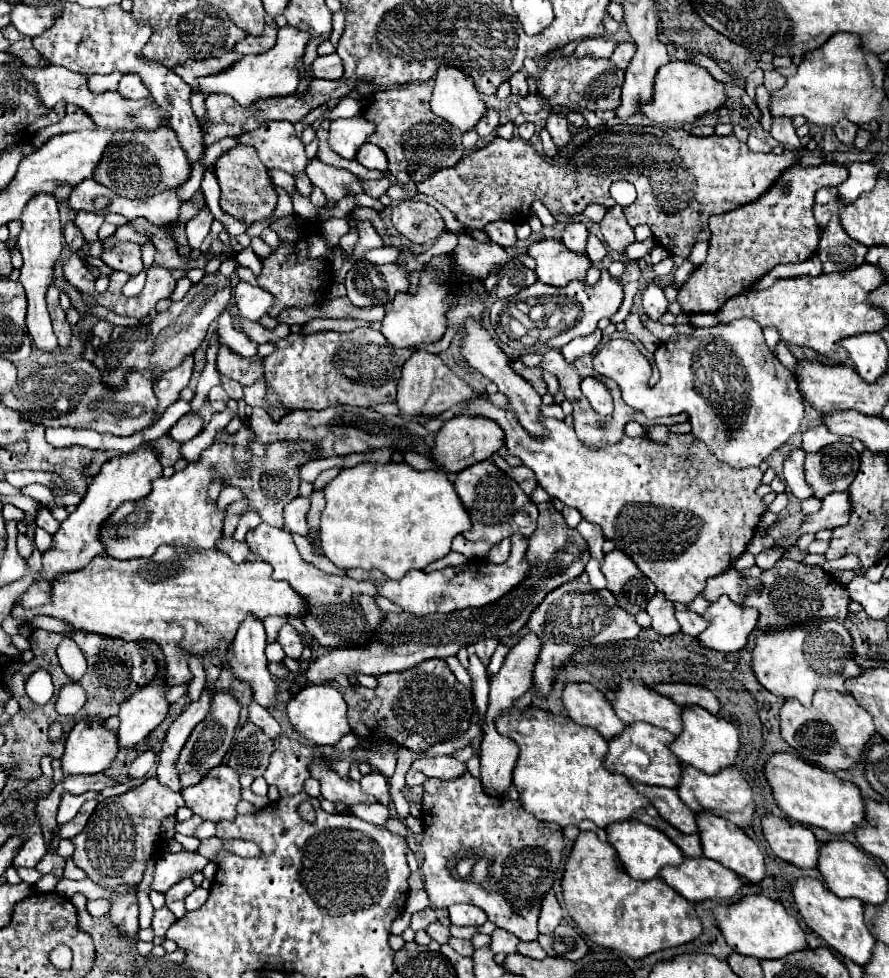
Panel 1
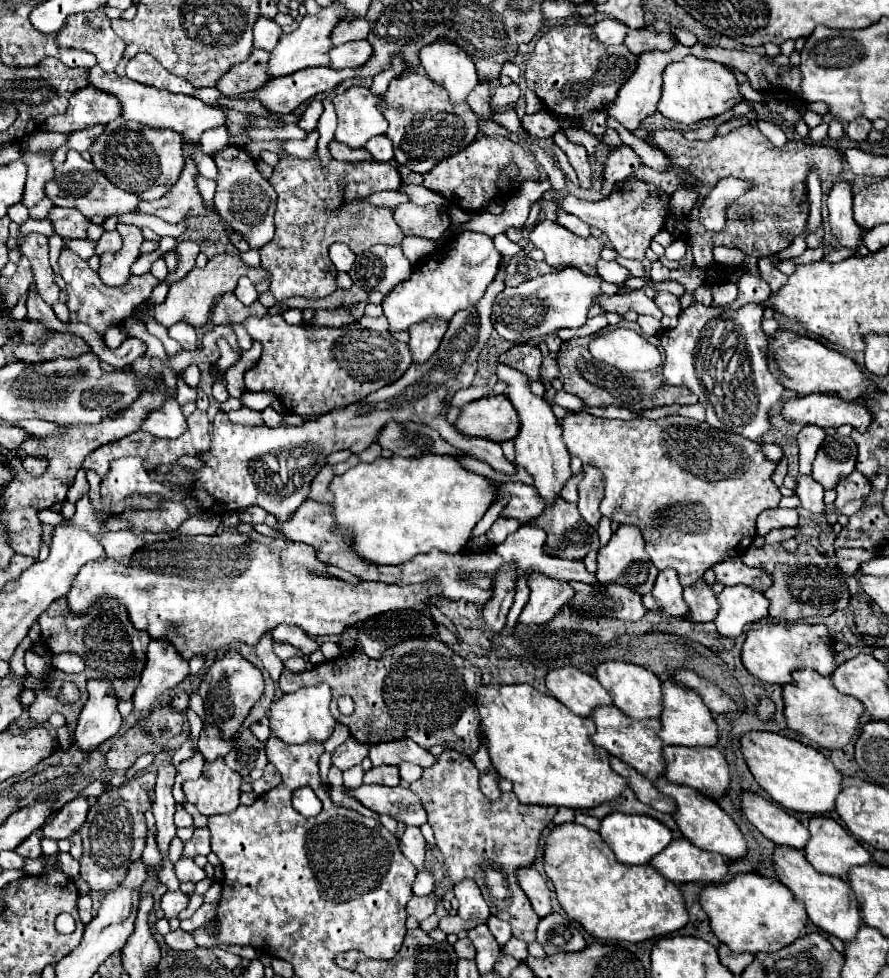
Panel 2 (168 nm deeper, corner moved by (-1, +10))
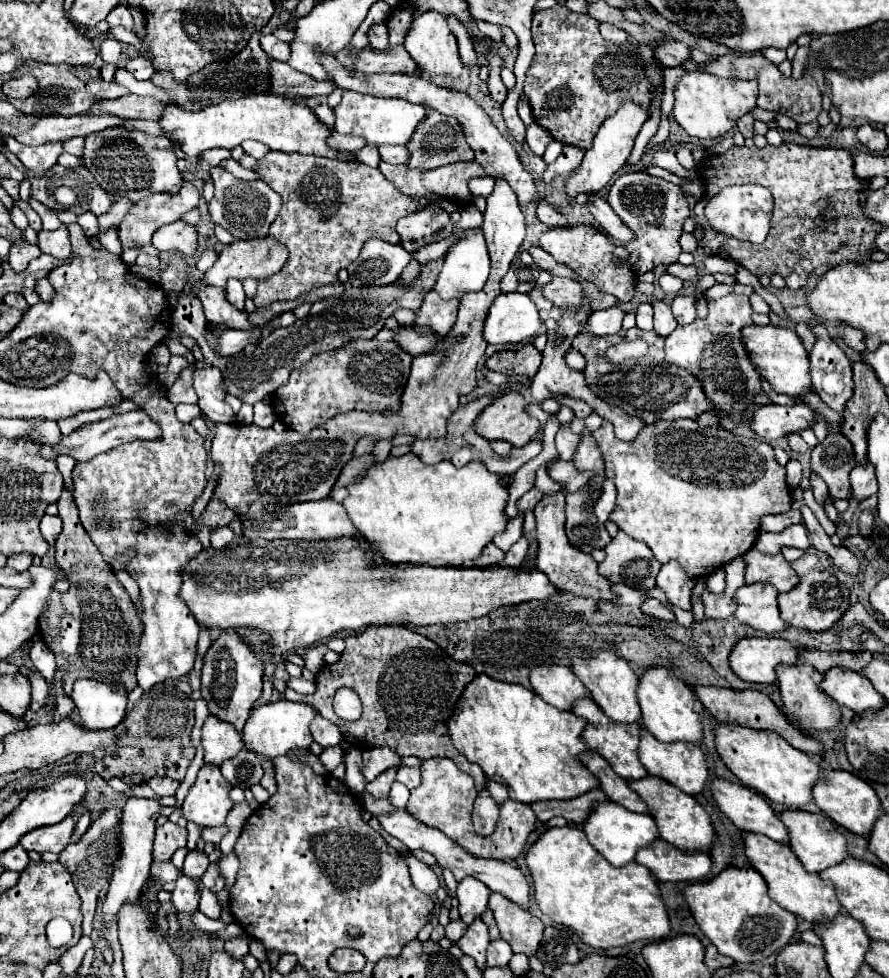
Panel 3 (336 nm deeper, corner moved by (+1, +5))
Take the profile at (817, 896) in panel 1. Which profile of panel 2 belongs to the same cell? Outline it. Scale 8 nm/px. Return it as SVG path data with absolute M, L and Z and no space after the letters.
M777 846L773 852L773 866L775 866L775 874L777 878L795 894L795 900L801 902L805 906L805 912L809 916L809 920L821 928L827 934L833 934L837 938L841 938L843 942L851 942L857 936L861 922L859 916L859 908L857 908L857 900L849 888L849 884L843 878L833 878L829 874L821 874L817 872L803 856L801 850L797 848L783 848Z

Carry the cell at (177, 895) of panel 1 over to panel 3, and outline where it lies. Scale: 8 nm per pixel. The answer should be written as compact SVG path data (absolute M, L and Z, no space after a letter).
M191 851L185 859L183 875L187 875L189 879L201 879L201 875L207 871L207 865L209 865L209 859L207 859L205 853Z

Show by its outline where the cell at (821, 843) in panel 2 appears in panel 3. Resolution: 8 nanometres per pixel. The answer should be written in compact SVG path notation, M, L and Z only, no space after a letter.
M783 811L779 819L789 829L789 847L799 857L807 871L823 871L831 865L841 863L847 857L847 839L837 831L837 827L823 813L807 813L807 811Z

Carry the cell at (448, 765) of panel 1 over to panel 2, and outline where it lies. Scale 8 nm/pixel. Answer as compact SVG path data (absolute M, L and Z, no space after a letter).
M393 740L393 742L383 742L383 744L373 744L369 746L369 758L373 766L383 766L383 764L397 766L403 760L411 764L419 764L421 768L435 764L435 756L431 756L413 740Z

